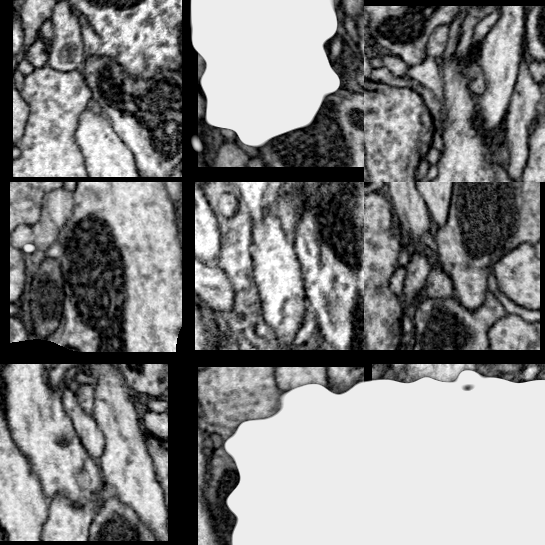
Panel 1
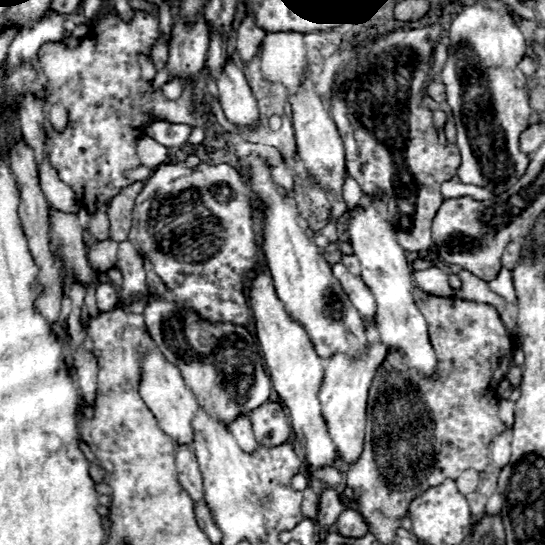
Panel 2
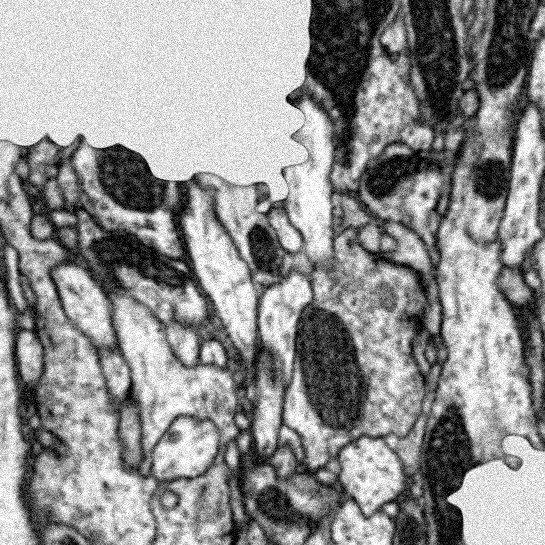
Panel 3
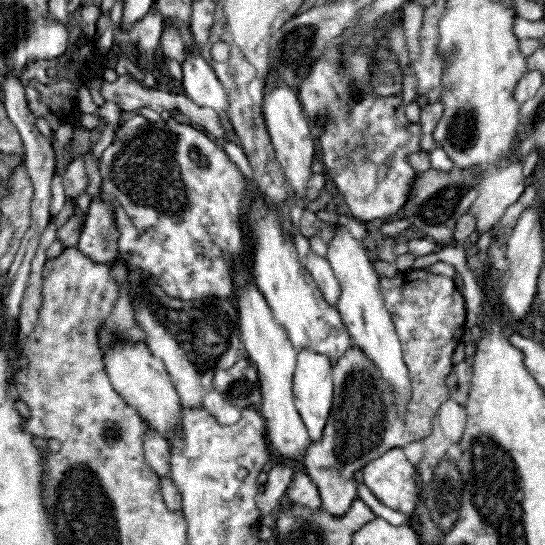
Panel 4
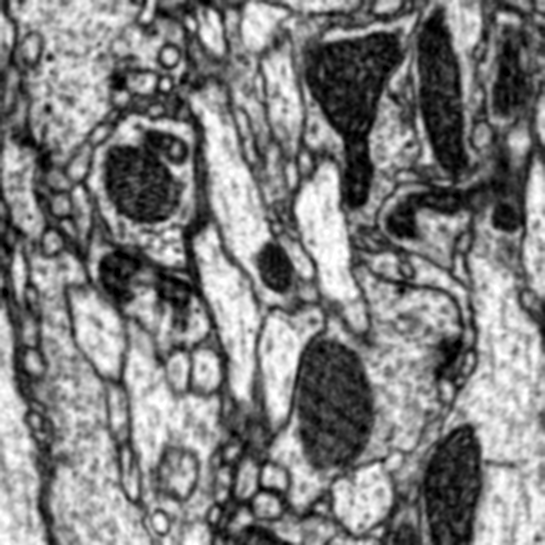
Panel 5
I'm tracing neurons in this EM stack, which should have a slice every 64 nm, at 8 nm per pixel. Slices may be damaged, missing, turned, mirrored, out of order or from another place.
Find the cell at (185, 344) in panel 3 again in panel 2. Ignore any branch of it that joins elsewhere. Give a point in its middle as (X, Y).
(242, 428)

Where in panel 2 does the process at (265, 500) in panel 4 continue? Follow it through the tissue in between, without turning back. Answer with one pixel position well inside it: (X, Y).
(331, 508)

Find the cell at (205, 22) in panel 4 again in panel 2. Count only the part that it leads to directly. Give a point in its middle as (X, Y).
(249, 35)

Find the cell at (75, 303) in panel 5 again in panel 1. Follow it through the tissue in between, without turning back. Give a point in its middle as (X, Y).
(301, 372)

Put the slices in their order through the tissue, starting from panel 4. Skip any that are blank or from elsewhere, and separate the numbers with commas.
4, 1, 2, 5, 3

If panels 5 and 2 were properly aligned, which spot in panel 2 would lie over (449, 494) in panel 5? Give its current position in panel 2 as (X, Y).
(532, 512)

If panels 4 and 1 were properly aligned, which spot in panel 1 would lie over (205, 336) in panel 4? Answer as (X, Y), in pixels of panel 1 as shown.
(164, 123)

